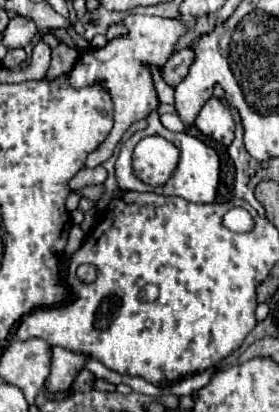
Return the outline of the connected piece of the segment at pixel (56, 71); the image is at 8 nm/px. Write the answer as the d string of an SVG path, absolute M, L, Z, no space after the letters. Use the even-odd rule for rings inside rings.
M58 44L54 50L52 50L52 62L50 62L50 68L48 68L48 74L46 74L46 80L54 80L62 74L68 74L74 66L74 62L78 60L78 50L76 48L70 48L66 44Z

